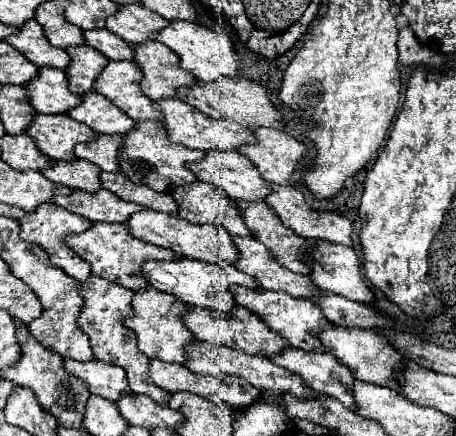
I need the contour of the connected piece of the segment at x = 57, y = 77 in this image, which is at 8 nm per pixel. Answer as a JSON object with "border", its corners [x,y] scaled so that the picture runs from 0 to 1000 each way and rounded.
{"border":[[[83,154],[83,172],[57,190],[57,213],[79,259],[145,259],[175,236],[149,204],[145,167],[123,154]]]}

